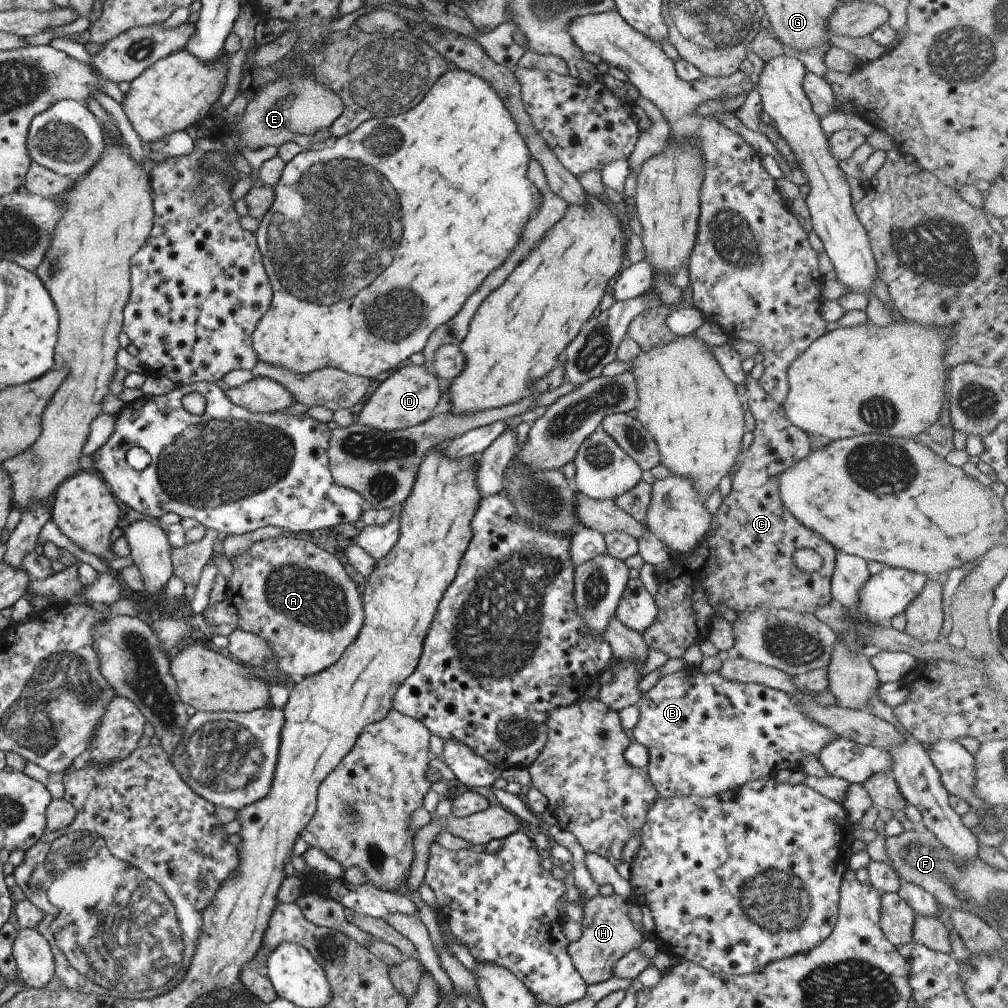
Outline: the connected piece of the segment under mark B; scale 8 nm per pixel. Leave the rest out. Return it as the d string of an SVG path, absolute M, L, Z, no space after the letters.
M686 666L662 676L638 700L638 719L629 736L647 749L646 773L661 798L697 796L709 798L746 782L769 778L780 770L797 771L801 759L819 754L836 735L809 720L791 695L757 683L725 680L719 672L702 673L697 667Z

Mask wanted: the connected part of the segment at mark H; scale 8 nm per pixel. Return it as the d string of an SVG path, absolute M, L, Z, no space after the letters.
M613 893L608 897L597 894L585 899L581 903L581 910L583 917L579 924L582 925L582 933L577 941L568 944L567 954L582 979L587 985L591 985L611 977L613 964L630 950L636 949L643 942L644 935L642 928L635 928L635 924L629 920L629 899L619 894Z

